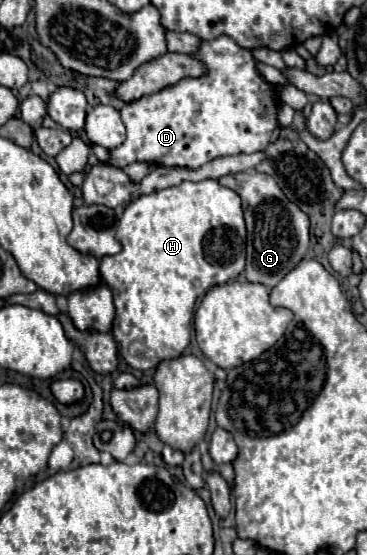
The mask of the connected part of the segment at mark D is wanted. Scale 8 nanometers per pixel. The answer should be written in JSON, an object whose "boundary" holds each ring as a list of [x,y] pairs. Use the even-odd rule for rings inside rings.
{"boundary":[[[221,35],[213,41],[203,41],[193,57],[201,59],[207,67],[207,73],[201,79],[183,79],[181,83],[167,87],[157,95],[145,95],[121,109],[121,119],[127,127],[127,139],[121,147],[111,151],[111,165],[125,167],[135,161],[145,161],[165,167],[197,169],[209,159],[237,153],[257,153],[269,145],[273,131],[279,127],[277,101],[273,87],[257,73],[251,51],[239,47],[227,35]]]}

